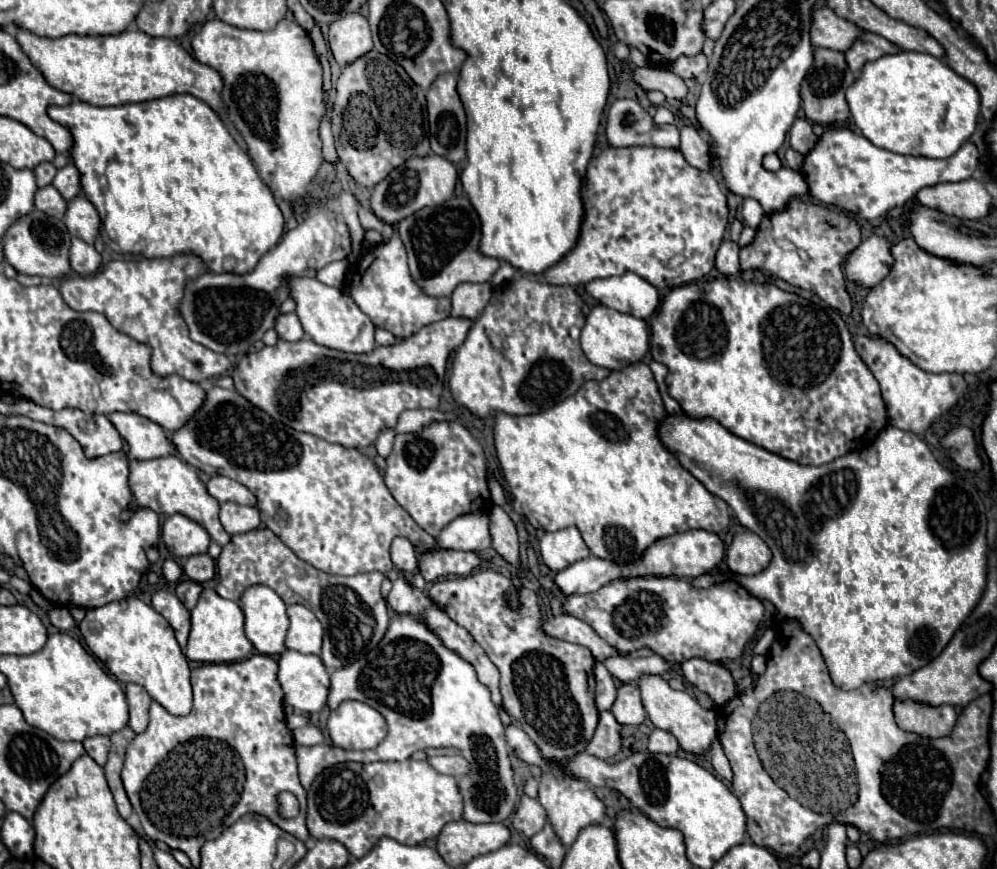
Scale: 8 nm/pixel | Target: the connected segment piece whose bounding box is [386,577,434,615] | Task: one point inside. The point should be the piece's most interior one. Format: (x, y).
(404, 599)

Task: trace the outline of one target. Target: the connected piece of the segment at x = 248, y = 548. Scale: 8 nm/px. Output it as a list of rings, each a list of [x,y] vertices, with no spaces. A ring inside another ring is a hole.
[[[254,529],[244,535],[232,535],[230,543],[222,547],[216,565],[220,575],[216,593],[224,599],[238,601],[246,587],[266,585],[274,589],[286,605],[308,605],[324,627],[320,659],[330,673],[358,661],[368,651],[372,651],[388,629],[388,607],[380,595],[380,585],[384,581],[382,573],[372,571],[352,577],[322,573],[298,559],[292,549],[288,549],[270,529]]]

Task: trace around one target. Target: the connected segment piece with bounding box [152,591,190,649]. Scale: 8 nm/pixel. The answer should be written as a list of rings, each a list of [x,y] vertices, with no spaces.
[[[156,591],[152,595],[152,607],[172,625],[178,645],[182,649],[186,649],[186,641],[188,641],[188,633],[190,633],[190,613],[180,603],[180,599],[170,591]]]

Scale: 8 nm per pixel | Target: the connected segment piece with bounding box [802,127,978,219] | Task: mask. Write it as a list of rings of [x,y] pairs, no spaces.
[[[826,129],[814,149],[804,157],[802,177],[808,183],[812,199],[824,205],[836,205],[842,211],[854,213],[860,219],[876,219],[892,207],[902,207],[914,199],[924,185],[936,185],[942,181],[962,181],[972,177],[978,165],[978,149],[972,143],[964,143],[952,157],[928,159],[898,155],[872,145],[864,135],[848,129]]]

